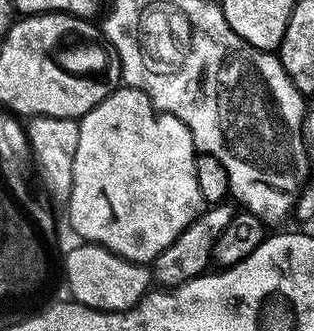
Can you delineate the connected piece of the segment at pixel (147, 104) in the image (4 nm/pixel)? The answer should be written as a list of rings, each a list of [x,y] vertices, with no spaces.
[[[128,86],[118,87],[116,92],[112,92],[103,102],[99,102],[99,106],[80,117],[79,146],[75,149],[75,182],[67,205],[70,226],[81,235],[82,241],[109,248],[115,255],[131,263],[148,265],[156,260],[159,254],[163,254],[163,250],[167,250],[167,246],[171,246],[171,242],[175,242],[175,238],[179,238],[179,234],[183,234],[183,230],[187,230],[187,226],[191,226],[191,222],[195,222],[195,218],[203,211],[205,199],[203,194],[199,194],[199,178],[195,178],[195,162],[198,155],[187,126],[183,126],[179,118],[166,112],[158,112],[156,106],[147,98],[147,94]]]

